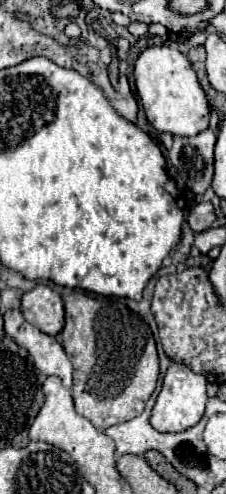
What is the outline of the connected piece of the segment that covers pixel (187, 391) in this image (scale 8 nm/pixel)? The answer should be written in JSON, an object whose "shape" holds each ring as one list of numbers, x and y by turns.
{"shape":[[173,362,163,376,163,388,151,410,151,426,157,432,183,432,195,426,205,412,205,402,207,402,205,384,207,384,205,376,191,372,185,364]]}

